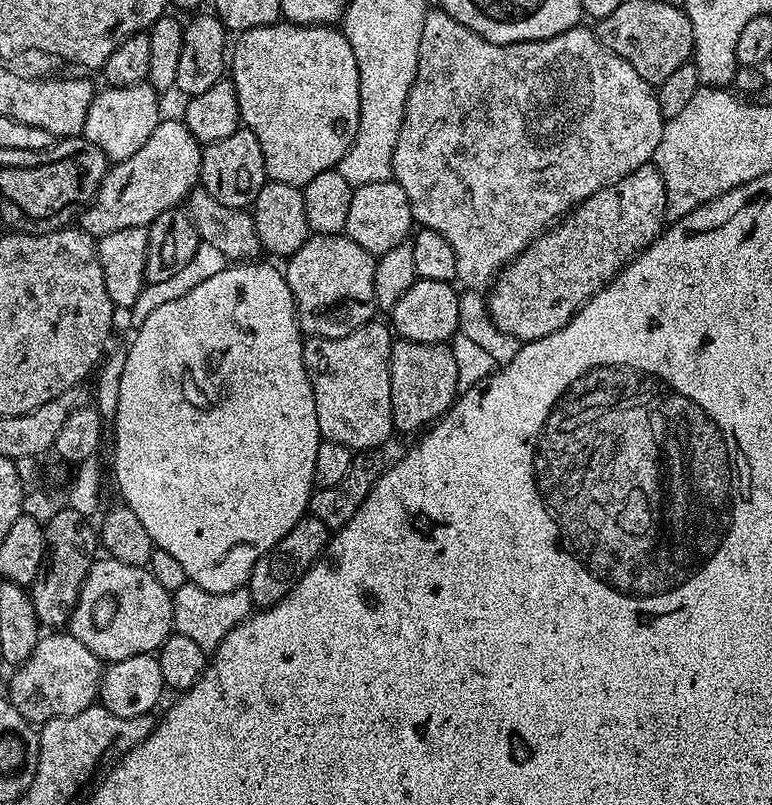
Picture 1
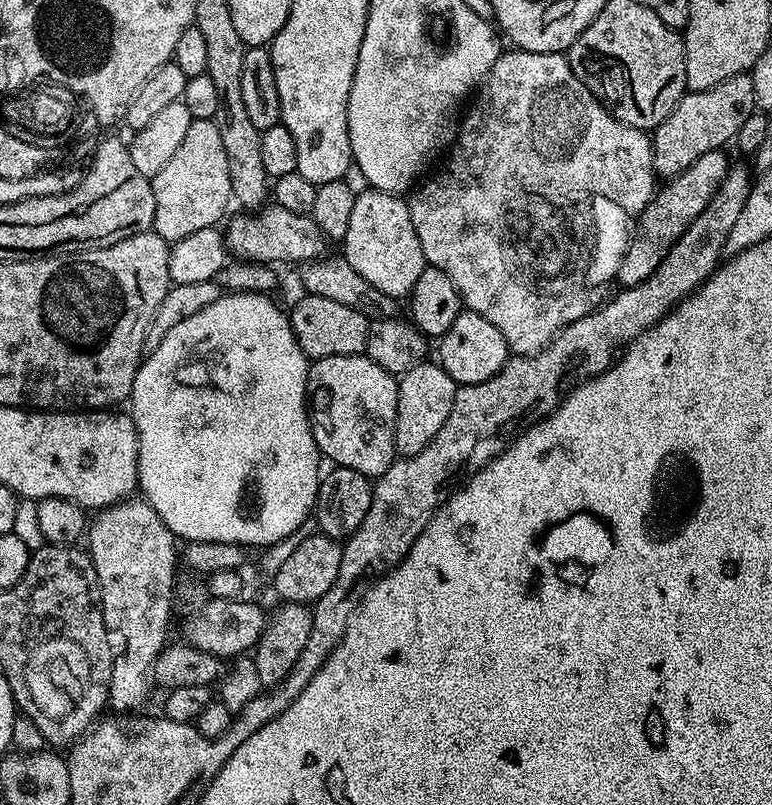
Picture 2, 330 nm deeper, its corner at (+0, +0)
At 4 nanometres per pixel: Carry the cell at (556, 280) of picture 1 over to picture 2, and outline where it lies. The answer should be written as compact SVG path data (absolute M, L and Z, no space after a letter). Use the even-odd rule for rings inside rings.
M717 150L710 154L702 154L698 162L694 162L682 174L671 177L664 189L662 187L655 193L655 196L644 208L640 220L640 237L638 235L631 241L624 257L621 260L620 268L617 270L615 279L625 288L633 288L636 284L646 282L651 276L656 275L658 266L669 248L676 240L706 210L710 198L714 198L714 190L722 186L722 178L726 178L730 167L727 151Z

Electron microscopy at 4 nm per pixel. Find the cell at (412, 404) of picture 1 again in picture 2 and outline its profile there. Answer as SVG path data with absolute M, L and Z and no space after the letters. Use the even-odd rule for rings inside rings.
M422 362L402 373L398 380L398 410L394 426L394 442L396 455L413 456L418 450L426 450L426 446L442 430L446 418L450 418L450 410L454 406L457 383L446 374L439 363Z

